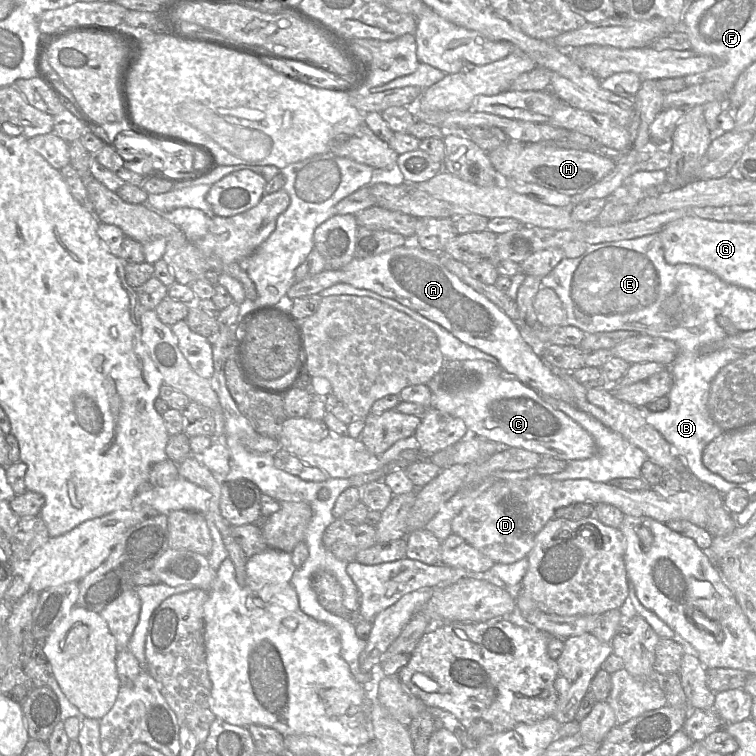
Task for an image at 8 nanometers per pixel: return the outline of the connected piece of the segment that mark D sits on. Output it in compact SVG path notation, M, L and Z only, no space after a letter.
M533 472L526 479L514 481L496 480L493 485L463 507L453 518L451 522L452 534L462 537L468 544L491 558L495 563L514 563L528 556L534 545L536 535L548 521L555 518L554 514L558 508L577 502L588 502L594 505L599 503L611 504L617 507L624 515L634 517L647 516L662 523L667 523L671 520L686 520L701 528L705 528L707 523L707 500L689 490L683 489L674 494L665 494L657 487L628 491L609 483L593 482L588 479L553 480Z

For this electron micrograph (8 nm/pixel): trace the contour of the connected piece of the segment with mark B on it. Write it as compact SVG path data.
M717 318L714 321L714 329L709 329L704 325L695 325L688 329L676 325L677 322L667 324L656 322L653 325L655 327L653 336L671 340L678 346L677 357L669 366L673 378L672 387L667 395L669 407L662 412L652 412L646 406L639 407L639 409L646 422L660 432L677 455L684 460L688 471L725 495L730 490L738 488L737 483L729 483L723 477L707 469L702 462L704 448L723 433L723 430L713 421L708 411L710 385L720 369L753 351L724 349L704 352L705 346L728 336L717 323Z

